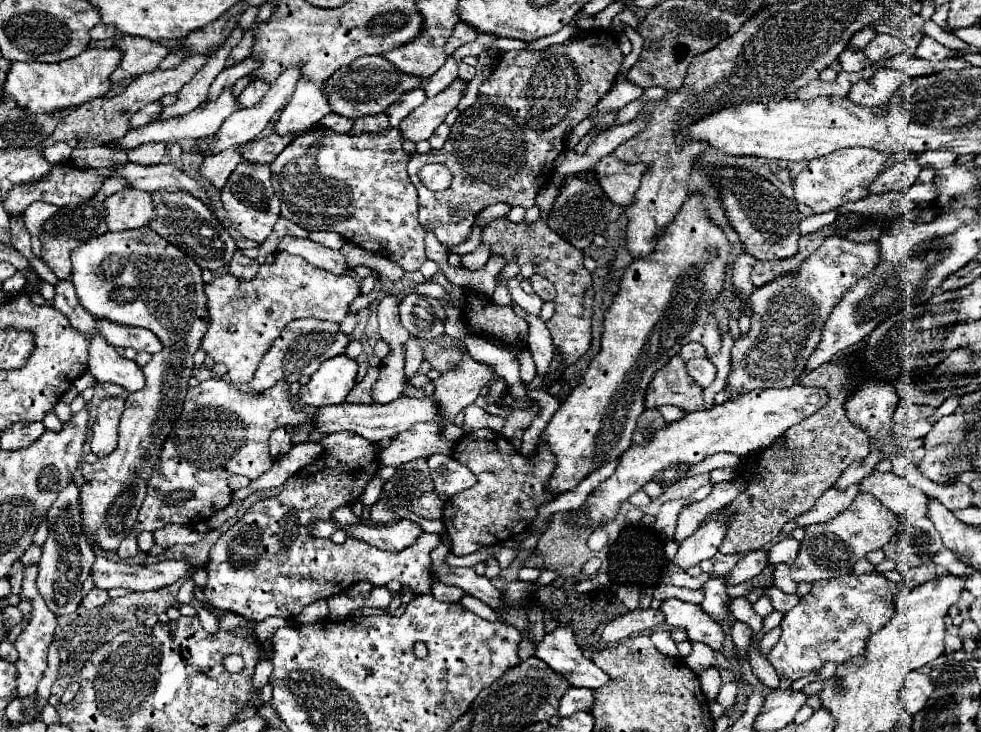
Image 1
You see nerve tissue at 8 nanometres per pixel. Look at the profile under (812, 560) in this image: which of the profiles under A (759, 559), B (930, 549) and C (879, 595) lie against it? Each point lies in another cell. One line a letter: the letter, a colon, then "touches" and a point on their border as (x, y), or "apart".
A: apart
B: touches (884, 505)
C: touches (832, 578)

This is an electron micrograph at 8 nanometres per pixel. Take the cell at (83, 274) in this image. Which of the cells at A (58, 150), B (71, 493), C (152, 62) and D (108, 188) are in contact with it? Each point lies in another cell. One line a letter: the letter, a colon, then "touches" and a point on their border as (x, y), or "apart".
A: apart
B: touches (80, 523)
C: apart
D: apart

